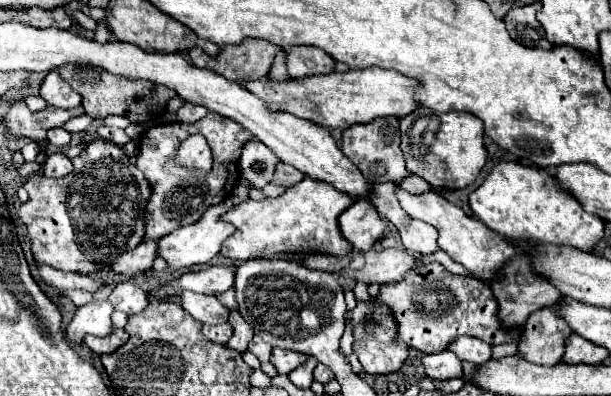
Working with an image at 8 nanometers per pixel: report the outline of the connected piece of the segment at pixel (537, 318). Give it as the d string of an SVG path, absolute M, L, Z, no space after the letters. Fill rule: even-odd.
M546 307L534 311L526 325L522 339L518 343L518 353L538 361L542 365L554 365L562 361L566 339L572 333L568 323L558 315L556 307Z

